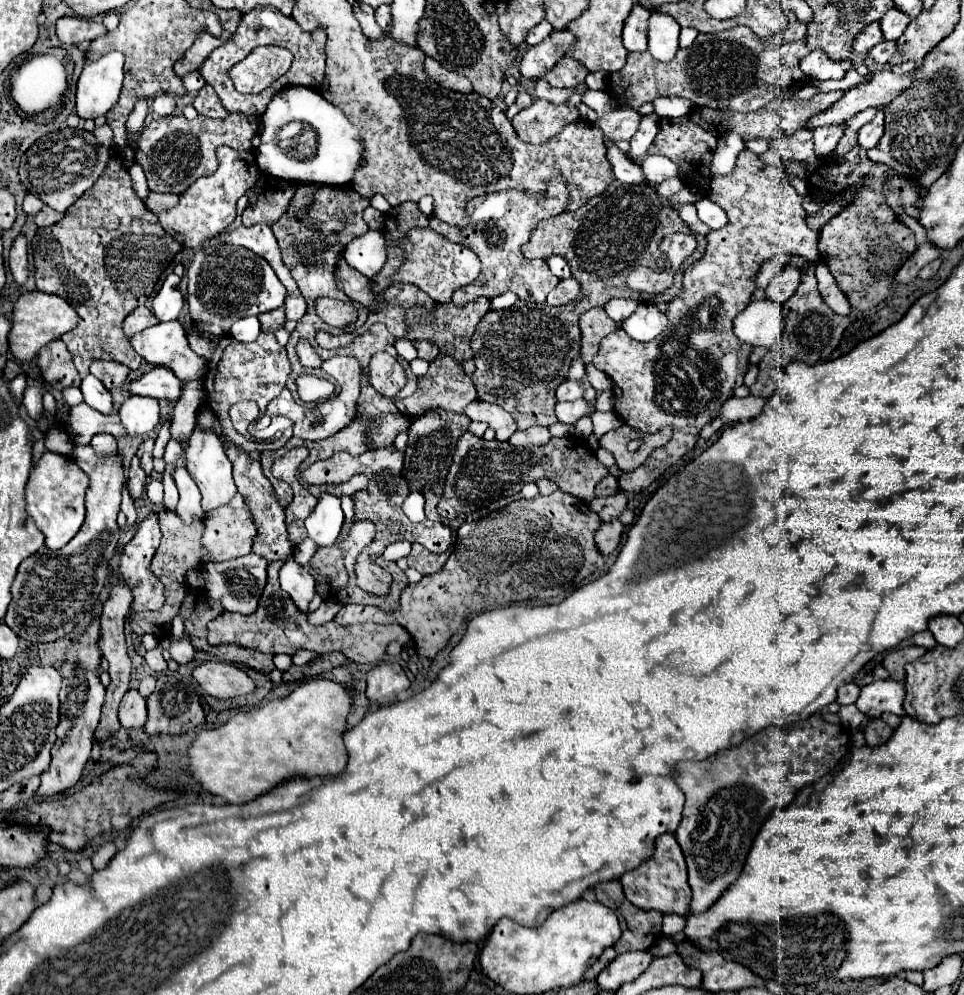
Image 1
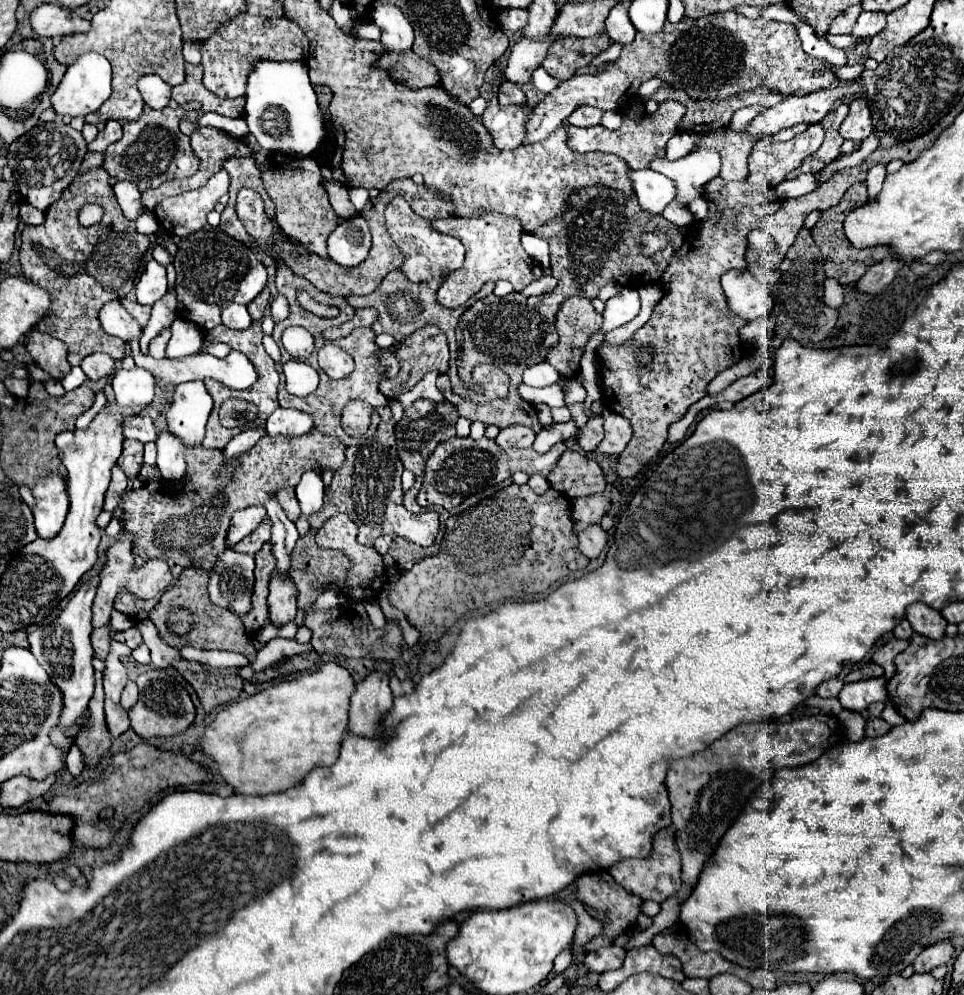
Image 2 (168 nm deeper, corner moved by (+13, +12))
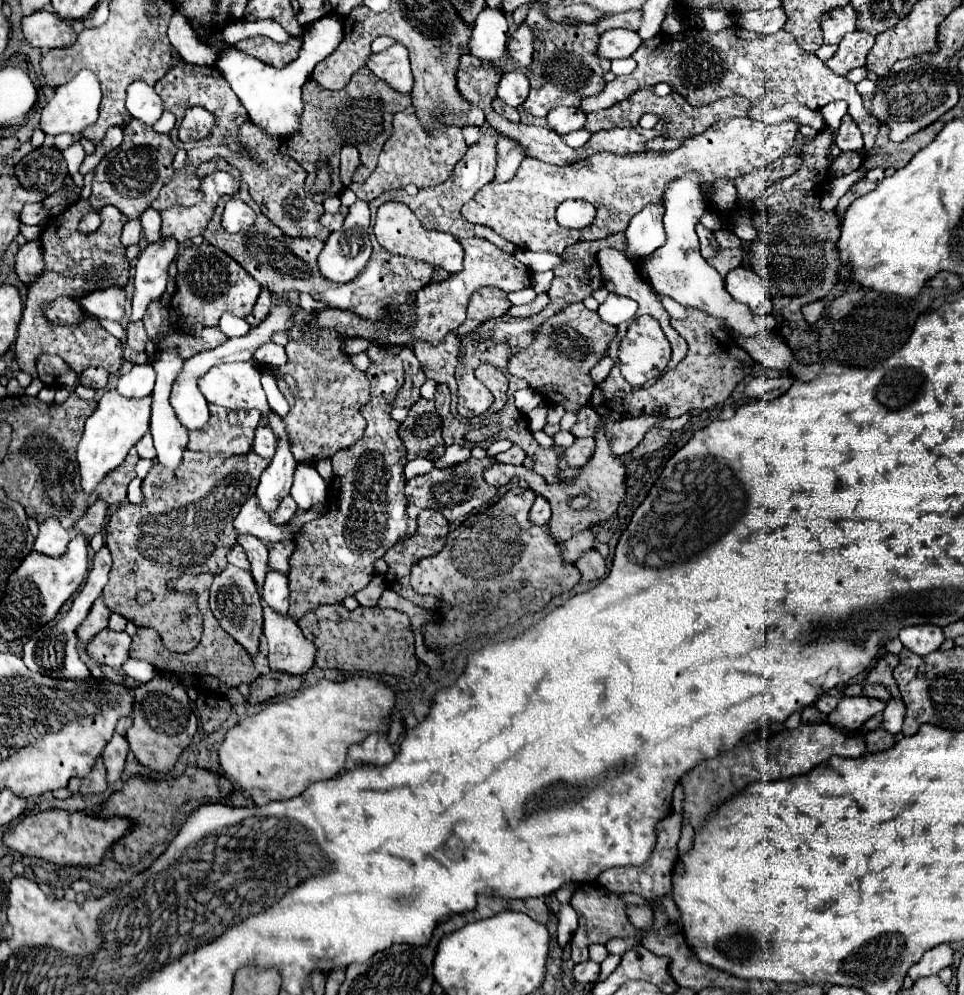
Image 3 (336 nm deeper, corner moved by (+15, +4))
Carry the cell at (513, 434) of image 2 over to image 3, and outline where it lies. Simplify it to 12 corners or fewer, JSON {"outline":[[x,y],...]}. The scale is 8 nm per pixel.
{"outline":[[517,445],[495,455],[499,463],[521,465],[525,451]]}

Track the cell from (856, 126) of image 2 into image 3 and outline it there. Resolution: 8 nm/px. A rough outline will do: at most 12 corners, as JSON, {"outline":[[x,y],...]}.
{"outline":[[849,115],[841,119],[835,145],[841,151],[863,149],[861,131]]}

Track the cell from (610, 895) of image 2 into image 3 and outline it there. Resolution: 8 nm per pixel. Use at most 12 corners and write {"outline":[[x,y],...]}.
{"outline":[[597,883],[579,885],[571,907],[579,927],[571,959],[591,943],[633,937],[625,901]]}

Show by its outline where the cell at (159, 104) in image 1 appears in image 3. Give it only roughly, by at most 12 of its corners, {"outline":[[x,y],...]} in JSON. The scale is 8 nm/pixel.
{"outline":[[135,81],[127,89],[127,111],[153,125],[163,101],[151,85]]}

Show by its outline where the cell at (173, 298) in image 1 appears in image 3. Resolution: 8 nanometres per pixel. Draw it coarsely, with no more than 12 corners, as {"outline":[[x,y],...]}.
{"outline":[[179,243],[147,245],[135,265],[131,321],[165,293]]}

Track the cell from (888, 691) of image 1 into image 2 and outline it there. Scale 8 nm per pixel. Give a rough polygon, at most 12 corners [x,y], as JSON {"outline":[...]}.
{"outline":[[885,677],[847,683],[839,701],[865,711],[887,699]]}

